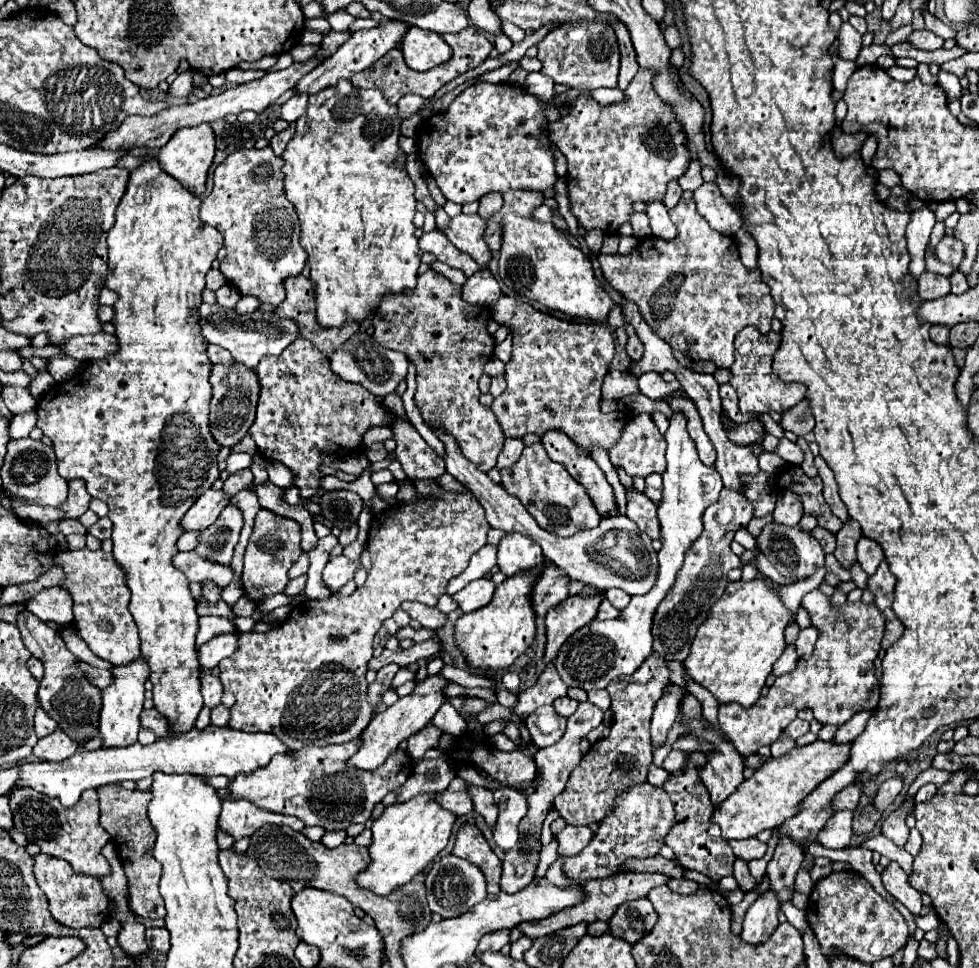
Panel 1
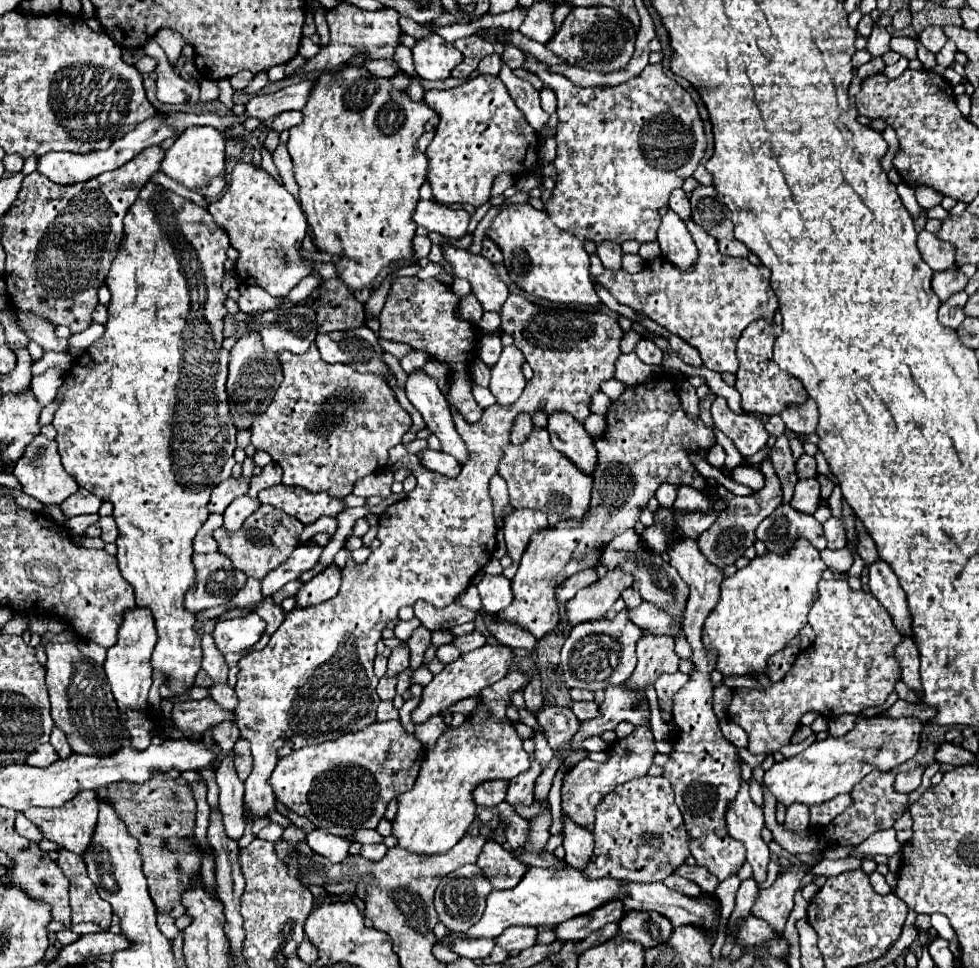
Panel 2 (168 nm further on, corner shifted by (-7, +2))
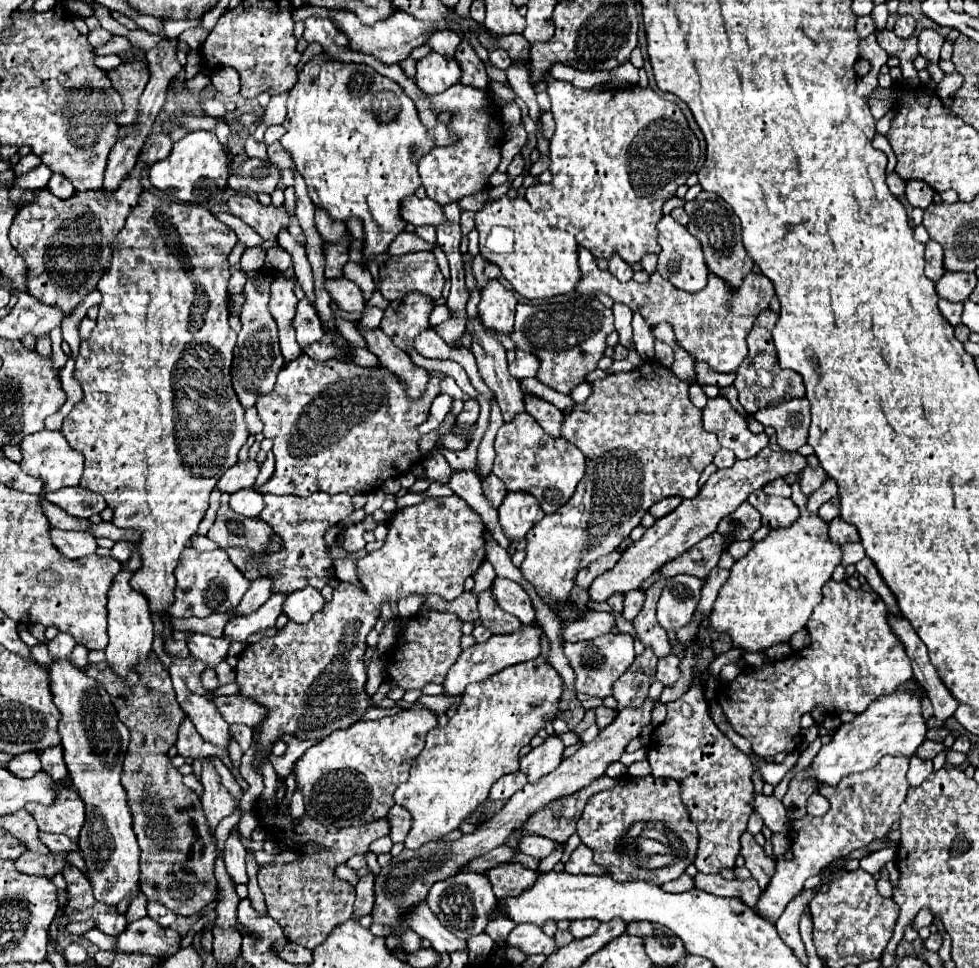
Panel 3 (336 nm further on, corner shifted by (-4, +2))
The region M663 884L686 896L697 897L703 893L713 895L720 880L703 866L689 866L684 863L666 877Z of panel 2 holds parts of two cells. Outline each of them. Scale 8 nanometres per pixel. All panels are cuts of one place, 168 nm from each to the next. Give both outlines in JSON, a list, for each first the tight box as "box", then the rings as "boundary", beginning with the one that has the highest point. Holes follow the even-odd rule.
[{"box":[673,863,720,895],"boundary":[[[684,863],[682,866],[679,866],[673,874],[695,882],[705,894],[713,895],[717,886],[720,884],[720,880],[714,877],[714,874],[710,874],[703,866],[689,866]]]},{"box":[663,873,703,897],"boundary":[[[672,873],[668,878],[666,877],[663,884],[676,892],[686,894],[686,896],[697,897],[703,894],[703,891],[695,882],[682,878],[682,876],[677,876],[677,874]]]}]

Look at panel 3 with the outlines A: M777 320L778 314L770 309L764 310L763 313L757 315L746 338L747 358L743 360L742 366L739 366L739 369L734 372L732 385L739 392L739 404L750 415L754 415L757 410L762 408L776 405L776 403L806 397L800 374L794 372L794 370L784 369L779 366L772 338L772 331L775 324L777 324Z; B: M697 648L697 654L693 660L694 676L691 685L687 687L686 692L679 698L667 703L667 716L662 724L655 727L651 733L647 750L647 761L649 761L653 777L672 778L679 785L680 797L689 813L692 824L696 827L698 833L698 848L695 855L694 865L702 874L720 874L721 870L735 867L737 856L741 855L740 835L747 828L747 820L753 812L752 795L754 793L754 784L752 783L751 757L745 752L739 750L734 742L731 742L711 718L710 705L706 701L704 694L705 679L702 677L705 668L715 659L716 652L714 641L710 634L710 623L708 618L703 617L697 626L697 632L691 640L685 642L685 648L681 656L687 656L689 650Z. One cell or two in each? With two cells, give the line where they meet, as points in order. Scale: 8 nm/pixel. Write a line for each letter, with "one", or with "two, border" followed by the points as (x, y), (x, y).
A: one
B: one

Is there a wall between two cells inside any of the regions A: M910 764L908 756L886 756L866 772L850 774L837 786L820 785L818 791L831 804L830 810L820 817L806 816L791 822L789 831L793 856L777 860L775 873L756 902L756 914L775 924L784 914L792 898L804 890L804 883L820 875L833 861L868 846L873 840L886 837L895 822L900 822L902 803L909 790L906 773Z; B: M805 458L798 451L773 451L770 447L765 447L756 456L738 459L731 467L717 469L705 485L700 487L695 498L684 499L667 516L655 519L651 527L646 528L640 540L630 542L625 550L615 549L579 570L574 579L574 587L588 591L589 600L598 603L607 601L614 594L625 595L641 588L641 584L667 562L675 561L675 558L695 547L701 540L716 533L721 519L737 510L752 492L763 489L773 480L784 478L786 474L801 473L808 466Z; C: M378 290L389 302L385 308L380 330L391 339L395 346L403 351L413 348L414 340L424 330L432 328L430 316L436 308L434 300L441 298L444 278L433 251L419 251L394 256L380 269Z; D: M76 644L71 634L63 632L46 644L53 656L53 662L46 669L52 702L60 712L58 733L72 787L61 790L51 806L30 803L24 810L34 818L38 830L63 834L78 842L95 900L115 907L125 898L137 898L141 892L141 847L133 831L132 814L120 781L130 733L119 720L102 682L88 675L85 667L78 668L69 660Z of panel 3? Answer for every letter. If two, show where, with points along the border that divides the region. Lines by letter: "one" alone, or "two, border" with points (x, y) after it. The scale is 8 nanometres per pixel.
A: one
B: two, border (621, 550), (614, 564), (601, 573), (588, 586), (588, 590)
C: two, border (434, 299), (430, 295), (413, 289), (408, 290), (401, 297), (390, 301)
D: two, border (72, 787), (75, 788), (85, 808), (85, 816), (79, 830), (78, 841)

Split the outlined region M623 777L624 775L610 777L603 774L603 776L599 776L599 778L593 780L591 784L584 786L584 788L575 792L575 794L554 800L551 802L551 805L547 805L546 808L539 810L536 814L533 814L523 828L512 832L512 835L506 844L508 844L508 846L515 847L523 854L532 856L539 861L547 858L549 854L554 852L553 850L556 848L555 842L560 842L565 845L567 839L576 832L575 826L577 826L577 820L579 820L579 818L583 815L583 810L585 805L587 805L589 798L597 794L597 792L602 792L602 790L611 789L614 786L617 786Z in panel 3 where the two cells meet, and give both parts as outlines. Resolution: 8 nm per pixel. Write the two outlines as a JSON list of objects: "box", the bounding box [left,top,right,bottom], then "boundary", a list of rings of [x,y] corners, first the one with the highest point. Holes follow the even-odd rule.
[{"box":[506,774,624,849],"boundary":[[[603,774],[575,794],[554,800],[551,805],[547,805],[546,808],[533,814],[523,828],[512,832],[506,844],[517,849],[516,843],[519,841],[520,835],[530,833],[546,836],[550,840],[565,845],[567,839],[576,832],[577,820],[583,815],[583,810],[589,798],[597,792],[617,786],[623,777],[624,775],[610,777]]]},{"box":[517,834,556,861],"boundary":[[[524,834],[520,835],[517,841],[517,849],[525,855],[532,856],[539,861],[547,858],[549,854],[554,852],[556,846],[555,841],[550,840],[546,836],[539,836],[538,834]]]}]

